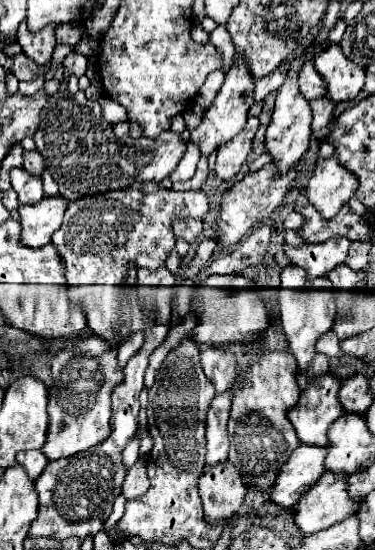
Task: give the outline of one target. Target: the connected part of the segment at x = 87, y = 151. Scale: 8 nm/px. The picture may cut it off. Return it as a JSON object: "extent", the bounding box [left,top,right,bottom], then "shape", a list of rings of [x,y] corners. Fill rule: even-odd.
{"extent":[34,90,186,200],"shape":[[[58,90],[40,112],[40,126],[34,134],[36,148],[44,156],[48,170],[58,182],[60,194],[68,200],[78,200],[92,194],[104,194],[116,188],[128,188],[130,182],[164,180],[176,168],[186,152],[182,134],[164,130],[158,138],[118,138],[110,124],[102,120],[100,104],[90,102],[82,90],[70,94]]]}

